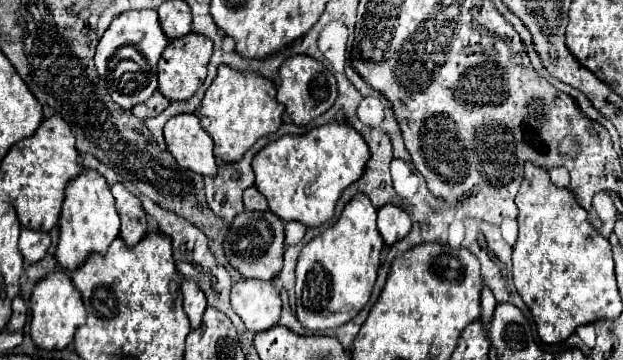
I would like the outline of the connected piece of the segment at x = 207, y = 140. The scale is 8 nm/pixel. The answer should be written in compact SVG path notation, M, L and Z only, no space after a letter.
M178 114L164 126L168 152L176 162L200 176L216 174L216 158L212 154L212 138L200 126L196 114Z

